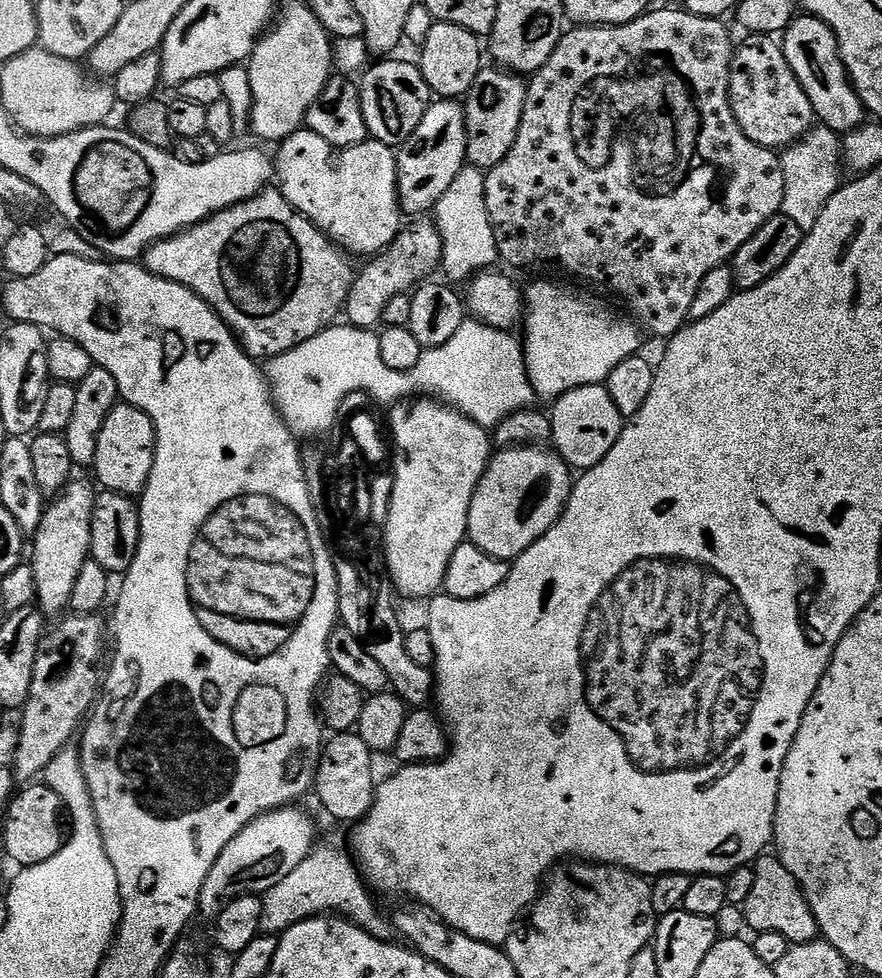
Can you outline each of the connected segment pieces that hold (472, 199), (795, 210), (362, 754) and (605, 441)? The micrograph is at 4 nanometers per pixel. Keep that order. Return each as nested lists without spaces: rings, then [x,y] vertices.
[[[466,166],[454,178],[450,190],[442,194],[434,209],[434,223],[442,238],[442,272],[452,282],[467,281],[473,274],[493,267],[498,253],[494,242],[494,230],[490,226],[490,214],[486,210],[485,173],[481,169]]]
[[[814,126],[804,133],[803,140],[788,145],[779,153],[782,174],[784,175],[783,215],[794,218],[798,226],[805,232],[810,231],[814,222],[818,222],[818,214],[826,206],[826,202],[842,186],[840,168],[842,169],[842,140],[837,133],[823,126]]]
[[[355,731],[333,735],[325,743],[320,765],[316,768],[314,796],[322,802],[327,815],[332,815],[336,820],[363,820],[366,813],[372,809],[378,787],[377,777],[372,777],[372,760],[374,753]]]
[[[591,384],[570,390],[557,398],[551,408],[551,443],[573,470],[587,470],[598,466],[598,462],[602,462],[602,458],[610,454],[614,442],[618,442],[626,423],[626,417],[618,410],[618,406],[614,406],[614,398],[610,398],[604,384]]]

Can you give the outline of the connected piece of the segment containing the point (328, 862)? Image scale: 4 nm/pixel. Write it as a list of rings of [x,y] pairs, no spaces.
[[[317,843],[311,854],[302,858],[302,862],[298,862],[298,866],[294,866],[294,870],[290,870],[290,874],[282,878],[282,882],[263,893],[261,933],[282,934],[311,916],[331,914],[358,925],[366,930],[366,934],[379,940],[397,939],[398,933],[391,919],[387,915],[384,917],[376,909],[376,904],[372,901],[373,893],[360,875],[353,853],[347,847],[344,848],[339,848],[336,844]]]

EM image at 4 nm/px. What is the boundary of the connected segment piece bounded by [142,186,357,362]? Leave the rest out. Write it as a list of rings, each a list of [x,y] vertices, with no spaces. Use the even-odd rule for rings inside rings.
[[[272,186],[265,188],[263,192],[259,192],[258,195],[246,202],[215,212],[210,218],[203,220],[201,224],[196,224],[192,228],[185,228],[184,231],[177,232],[174,236],[168,236],[157,244],[151,244],[142,257],[142,263],[154,275],[166,278],[170,282],[178,282],[182,286],[194,290],[194,294],[198,294],[198,298],[206,301],[220,315],[221,320],[225,320],[228,329],[236,335],[236,339],[244,347],[245,352],[257,362],[267,362],[273,360],[278,354],[286,354],[286,350],[294,350],[294,346],[314,338],[322,330],[331,328],[333,324],[337,323],[339,316],[336,315],[339,312],[341,315],[345,311],[352,282],[357,274],[357,269],[352,268],[353,257],[337,248],[327,234],[312,225],[301,212],[294,210],[290,206],[290,202],[286,202],[284,195]]]

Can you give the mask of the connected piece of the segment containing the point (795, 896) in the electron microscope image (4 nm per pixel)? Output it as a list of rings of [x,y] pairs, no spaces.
[[[764,854],[754,864],[754,886],[750,889],[750,898],[742,905],[748,928],[753,933],[773,932],[782,934],[789,945],[805,944],[817,939],[816,919],[806,902],[799,882],[786,870],[780,857],[775,854]]]

